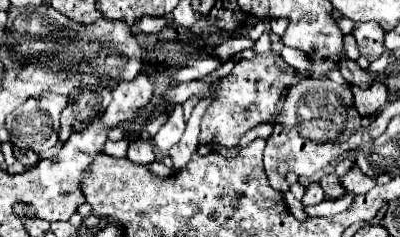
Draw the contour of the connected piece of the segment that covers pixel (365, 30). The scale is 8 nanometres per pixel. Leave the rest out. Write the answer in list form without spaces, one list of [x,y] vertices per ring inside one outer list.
[[[355,23],[353,33],[351,33],[357,41],[359,53],[363,57],[367,57],[369,61],[375,61],[381,53],[383,53],[383,29],[379,25],[371,23]]]

